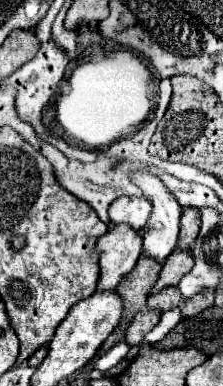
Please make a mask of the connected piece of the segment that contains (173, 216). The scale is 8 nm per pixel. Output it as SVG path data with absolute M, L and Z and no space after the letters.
M148 171L132 173L132 181L142 187L144 195L152 199L152 219L144 229L144 255L156 263L164 263L168 255L176 249L178 241L178 223L180 223L180 205L164 189L164 185L150 175Z

